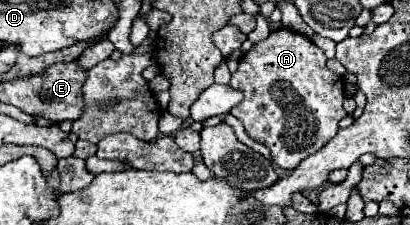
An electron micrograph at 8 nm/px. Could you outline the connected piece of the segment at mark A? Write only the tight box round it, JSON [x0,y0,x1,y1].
[231,27,347,169]

